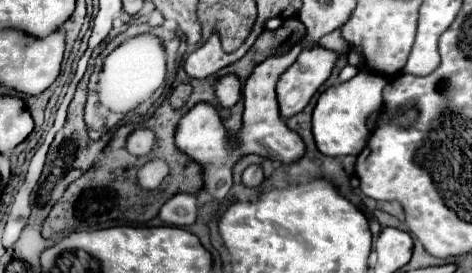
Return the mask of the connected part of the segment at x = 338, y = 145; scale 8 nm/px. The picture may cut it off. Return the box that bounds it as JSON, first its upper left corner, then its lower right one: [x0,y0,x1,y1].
[313,71,387,157]

